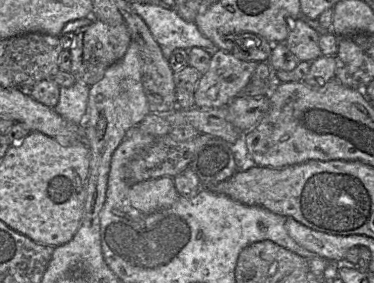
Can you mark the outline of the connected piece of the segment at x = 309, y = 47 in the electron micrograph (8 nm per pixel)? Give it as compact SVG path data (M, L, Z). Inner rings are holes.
M298 17L291 22L285 44L300 61L312 62L322 56L319 38L320 34L302 17Z

